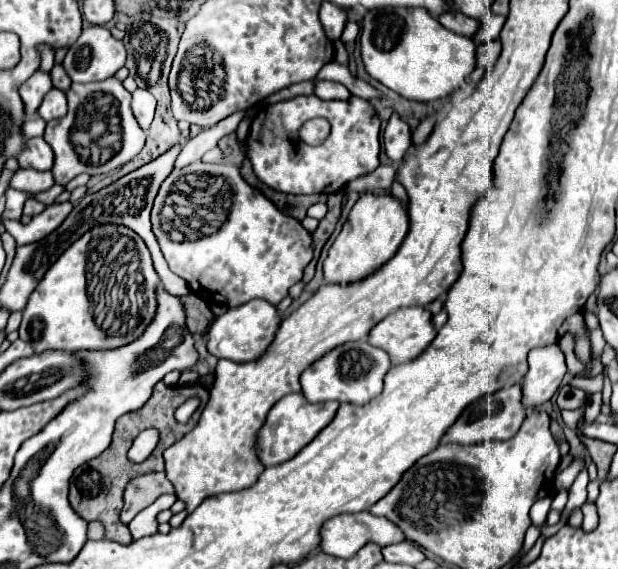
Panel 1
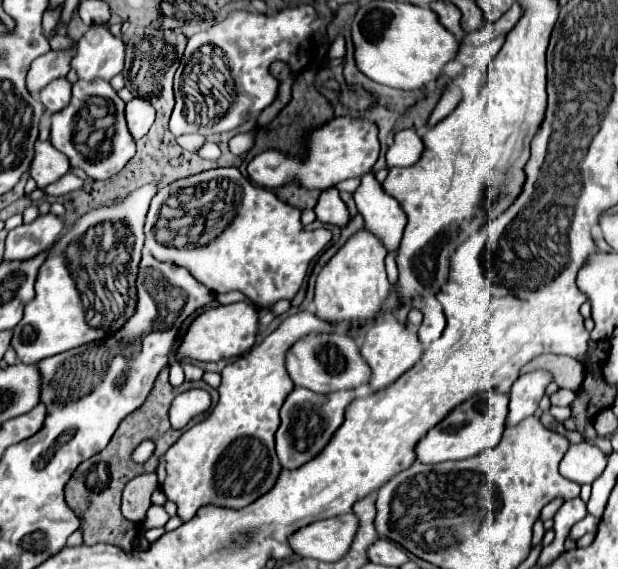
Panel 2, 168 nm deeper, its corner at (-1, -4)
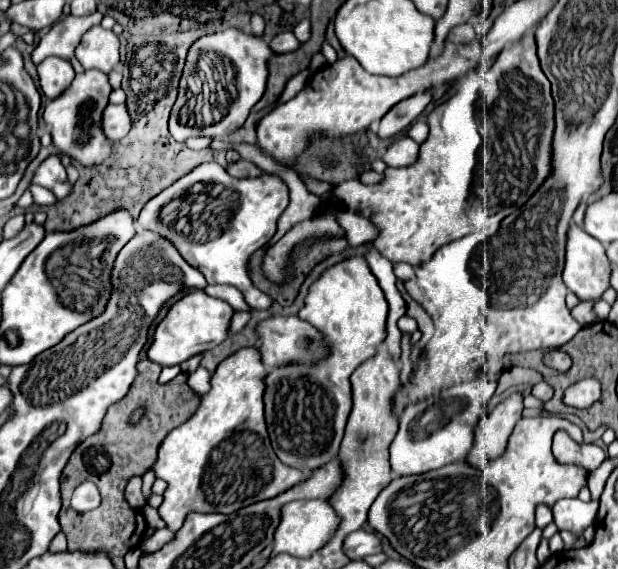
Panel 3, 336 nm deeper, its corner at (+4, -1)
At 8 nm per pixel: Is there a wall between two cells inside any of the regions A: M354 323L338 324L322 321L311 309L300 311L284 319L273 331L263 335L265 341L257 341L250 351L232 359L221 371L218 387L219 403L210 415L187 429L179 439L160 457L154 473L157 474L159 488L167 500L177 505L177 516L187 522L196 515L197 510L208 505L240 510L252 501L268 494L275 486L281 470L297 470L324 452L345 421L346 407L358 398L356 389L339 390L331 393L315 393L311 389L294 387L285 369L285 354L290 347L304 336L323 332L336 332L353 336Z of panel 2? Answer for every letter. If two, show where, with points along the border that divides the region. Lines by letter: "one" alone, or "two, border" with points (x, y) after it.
A: two, border (294, 387), (280, 406), (279, 424), (274, 432), (275, 454), (284, 467)

